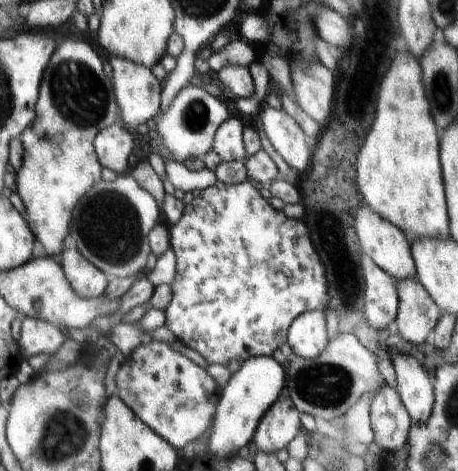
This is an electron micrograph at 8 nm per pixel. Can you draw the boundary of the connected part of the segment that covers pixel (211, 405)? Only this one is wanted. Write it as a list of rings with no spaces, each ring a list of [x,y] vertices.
[[[158,340],[136,346],[116,374],[118,397],[156,434],[170,441],[175,451],[208,432],[214,422],[221,389],[207,370],[178,352],[176,345]]]

